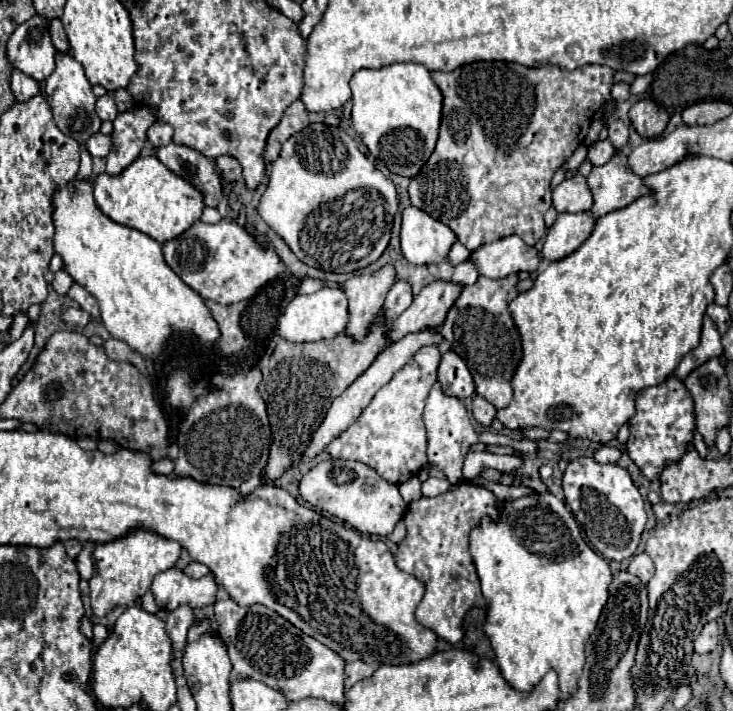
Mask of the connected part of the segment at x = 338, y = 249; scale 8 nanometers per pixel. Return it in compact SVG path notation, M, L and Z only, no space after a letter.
M310 124L284 142L280 156L272 164L270 182L258 206L262 220L282 236L304 264L338 274L362 270L382 256L390 242L396 210L398 192L394 184L360 152L358 144L342 128L326 124Z

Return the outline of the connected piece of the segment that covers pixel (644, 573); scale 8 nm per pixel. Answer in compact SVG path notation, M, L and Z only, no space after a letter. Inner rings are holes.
M638 554L638 556L634 556L630 560L628 572L638 576L646 584L652 578L652 574L654 574L654 562L652 562L652 558L648 554Z

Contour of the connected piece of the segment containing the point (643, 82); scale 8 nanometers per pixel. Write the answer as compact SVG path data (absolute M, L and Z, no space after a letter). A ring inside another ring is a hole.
M650 74L650 76L638 76L638 78L630 84L630 94L632 94L632 96L644 94L644 90L650 86L650 82L652 82L652 74Z

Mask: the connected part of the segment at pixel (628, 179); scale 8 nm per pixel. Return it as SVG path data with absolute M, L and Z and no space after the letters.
M618 154L608 164L592 168L586 180L594 198L594 204L590 208L590 214L594 218L626 208L638 196L648 192L646 186L642 184L642 178L628 170L626 156Z

